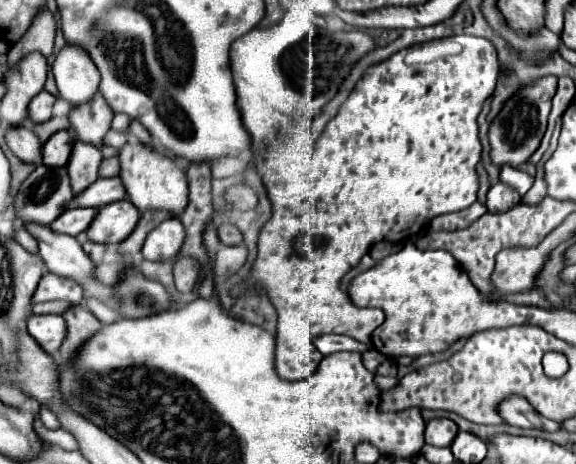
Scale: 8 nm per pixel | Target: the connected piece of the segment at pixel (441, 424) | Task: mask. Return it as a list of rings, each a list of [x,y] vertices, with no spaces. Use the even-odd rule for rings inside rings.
[[[431,419],[425,429],[425,443],[435,447],[449,447],[459,427],[451,419]]]

